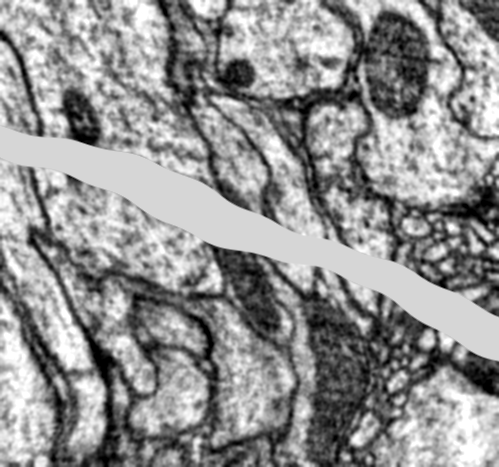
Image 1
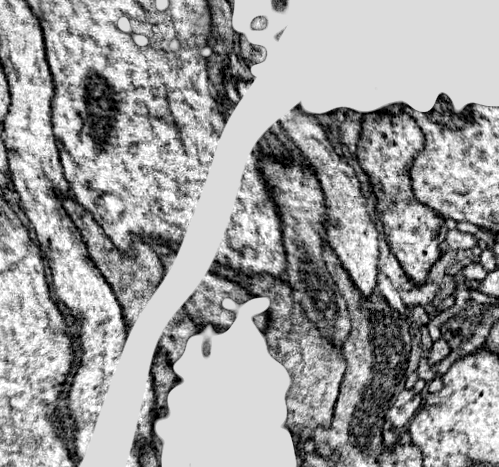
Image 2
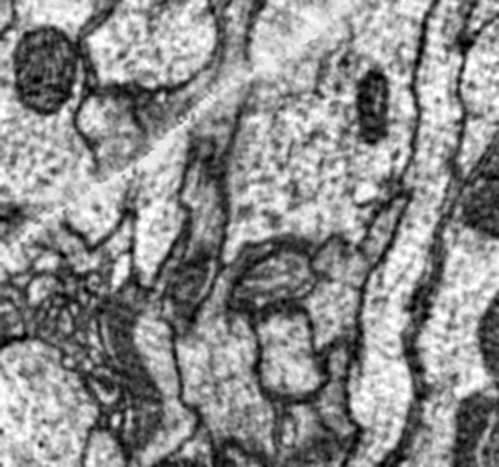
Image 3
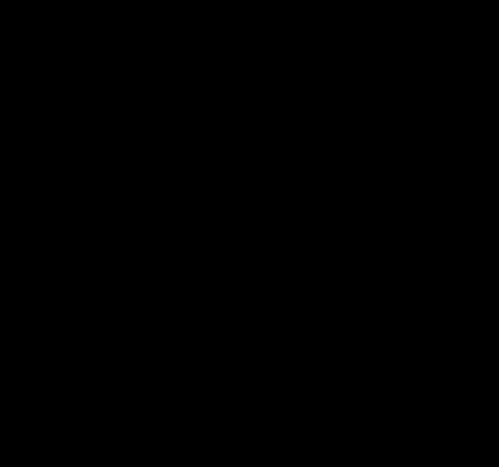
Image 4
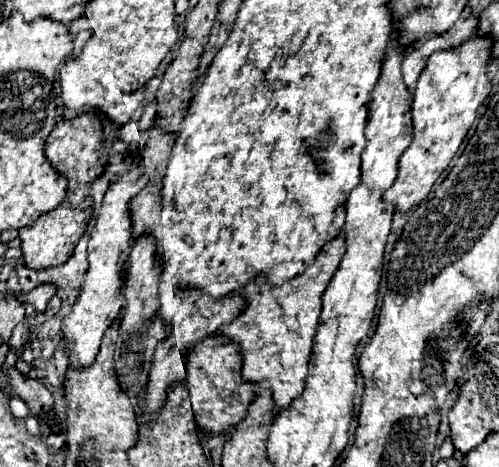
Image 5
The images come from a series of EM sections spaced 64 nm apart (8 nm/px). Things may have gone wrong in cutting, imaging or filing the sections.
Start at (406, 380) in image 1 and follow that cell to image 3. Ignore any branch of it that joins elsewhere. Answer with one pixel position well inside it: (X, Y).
(65, 323)

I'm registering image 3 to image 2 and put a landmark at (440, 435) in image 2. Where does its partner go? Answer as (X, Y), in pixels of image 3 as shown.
(69, 413)

